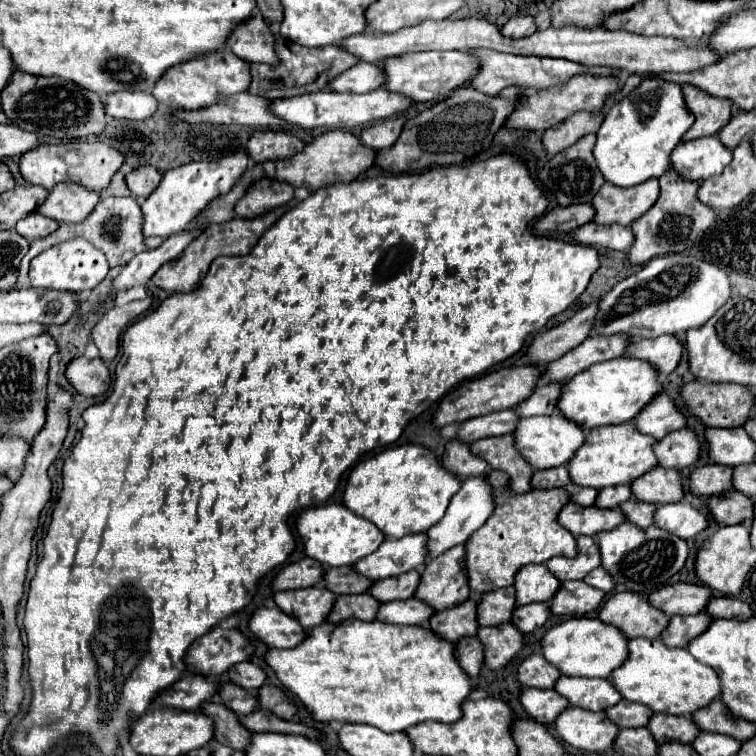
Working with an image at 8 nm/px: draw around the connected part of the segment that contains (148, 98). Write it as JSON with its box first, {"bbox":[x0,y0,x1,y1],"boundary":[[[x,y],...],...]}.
{"bbox":[103,91,157,119],"boundary":[[[119,91],[109,93],[103,99],[103,111],[115,119],[149,119],[157,109],[157,99],[143,91]]]}

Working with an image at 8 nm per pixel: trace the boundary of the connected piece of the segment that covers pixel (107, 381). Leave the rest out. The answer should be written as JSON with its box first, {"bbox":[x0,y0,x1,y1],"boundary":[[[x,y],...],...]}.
{"bbox":[67,357,111,397],"boundary":[[[75,357],[67,365],[67,379],[85,397],[99,397],[111,385],[111,373],[101,357]]]}

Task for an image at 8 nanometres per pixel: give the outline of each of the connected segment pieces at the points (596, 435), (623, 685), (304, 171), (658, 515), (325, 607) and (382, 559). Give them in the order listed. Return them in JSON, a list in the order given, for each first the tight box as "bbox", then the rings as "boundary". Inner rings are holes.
[{"bbox":[567,423,657,491],"boundary":[[[631,423],[591,429],[585,435],[585,443],[581,445],[581,449],[577,449],[575,457],[567,465],[569,477],[575,485],[593,487],[597,491],[609,485],[631,483],[635,477],[657,465],[657,459],[651,449],[653,443],[655,443],[653,437],[637,433],[637,429]]]},{"bbox":[611,637,719,715],"boundary":[[[637,637],[629,641],[629,655],[621,667],[611,673],[611,683],[627,701],[641,703],[653,713],[691,715],[695,709],[705,707],[719,695],[719,681],[713,669],[697,663],[687,649],[665,647],[659,639]]]},{"bbox":[205,129,375,223],"boundary":[[[335,129],[335,131],[327,131],[323,135],[319,135],[313,143],[309,143],[301,153],[289,157],[289,159],[281,159],[281,161],[265,161],[261,165],[257,165],[251,173],[247,173],[235,187],[233,187],[233,193],[229,193],[229,197],[221,197],[221,201],[213,201],[213,205],[209,205],[207,209],[207,217],[205,221],[209,223],[225,223],[233,217],[233,205],[239,197],[243,197],[247,185],[251,185],[253,181],[261,179],[263,173],[267,177],[273,177],[273,179],[279,179],[279,181],[285,181],[285,183],[291,183],[293,187],[305,187],[309,193],[315,193],[317,189],[325,187],[327,183],[335,183],[339,181],[353,181],[357,179],[359,173],[367,171],[373,163],[375,163],[375,149],[363,145],[359,141],[359,137],[355,137],[353,133],[349,131],[341,131],[341,129]]]},{"bbox":[653,501,707,539],"boundary":[[[683,501],[659,505],[653,519],[659,529],[665,529],[681,539],[695,537],[699,531],[707,527],[707,517]]]},{"bbox":[273,585,335,629],"boundary":[[[317,585],[297,591],[279,591],[273,599],[283,613],[301,621],[301,625],[307,629],[313,625],[321,625],[325,621],[329,609],[333,607],[335,595]]]},{"bbox":[353,533,425,579],"boundary":[[[425,533],[405,539],[385,539],[377,551],[359,559],[353,569],[371,579],[387,579],[425,565]]]}]

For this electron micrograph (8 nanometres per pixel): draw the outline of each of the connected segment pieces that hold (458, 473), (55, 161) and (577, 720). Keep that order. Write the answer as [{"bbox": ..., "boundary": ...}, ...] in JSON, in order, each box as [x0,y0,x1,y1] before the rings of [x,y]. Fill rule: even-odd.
[{"bbox":[441,439,487,481],"boundary":[[[455,439],[445,445],[445,453],[441,457],[441,463],[459,481],[465,481],[469,477],[479,477],[487,471],[487,463],[483,459],[471,455],[469,445],[459,443]]]},{"bbox":[19,141,123,191],"boundary":[[[101,141],[65,143],[65,145],[59,143],[59,145],[39,145],[35,149],[29,149],[19,159],[19,171],[29,183],[43,185],[45,189],[53,189],[53,185],[61,181],[73,181],[85,185],[87,189],[101,191],[109,185],[113,173],[121,167],[121,163],[123,163],[123,155]]]},{"bbox":[553,707,619,753],"boundary":[[[567,707],[553,723],[555,735],[581,751],[587,753],[603,753],[613,747],[613,741],[619,733],[619,727],[611,725],[611,721],[603,713],[593,713],[577,707]]]}]

